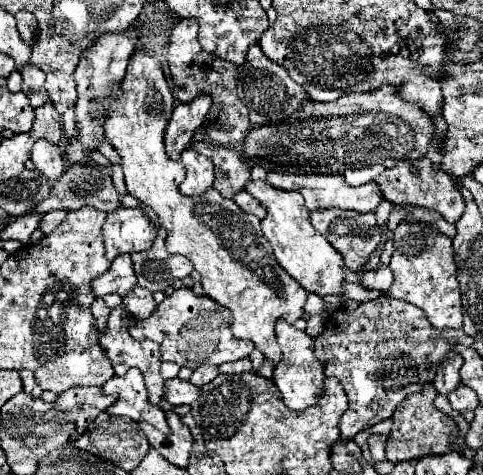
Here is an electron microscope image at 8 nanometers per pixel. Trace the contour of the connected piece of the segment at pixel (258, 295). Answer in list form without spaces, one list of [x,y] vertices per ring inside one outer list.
[[[135,51],[119,91],[121,93],[113,97],[103,129],[107,141],[121,155],[127,193],[157,213],[159,225],[167,229],[167,251],[183,253],[201,275],[205,295],[233,313],[233,335],[251,339],[269,361],[277,363],[281,351],[275,341],[275,321],[279,317],[285,321],[303,317],[307,291],[279,267],[255,215],[243,213],[233,199],[225,199],[213,189],[201,197],[185,197],[179,193],[185,167],[173,161],[163,145],[175,99],[161,63],[147,51]]]

